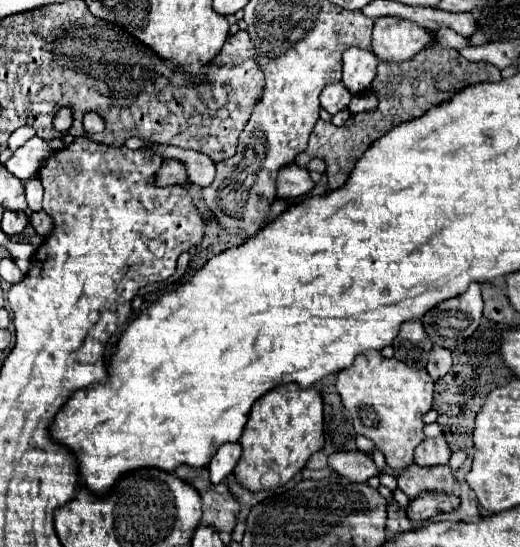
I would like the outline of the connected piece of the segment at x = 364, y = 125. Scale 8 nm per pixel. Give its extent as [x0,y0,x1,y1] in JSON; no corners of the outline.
[296,46,500,190]

